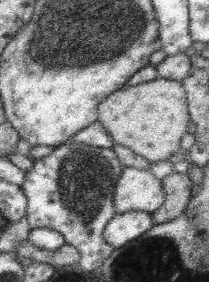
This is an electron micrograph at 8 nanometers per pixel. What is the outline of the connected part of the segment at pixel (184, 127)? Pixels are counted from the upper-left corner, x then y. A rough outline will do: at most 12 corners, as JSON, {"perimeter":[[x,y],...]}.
{"perimeter":[[181,81],[123,86],[97,105],[114,145],[169,160],[188,132]]}

